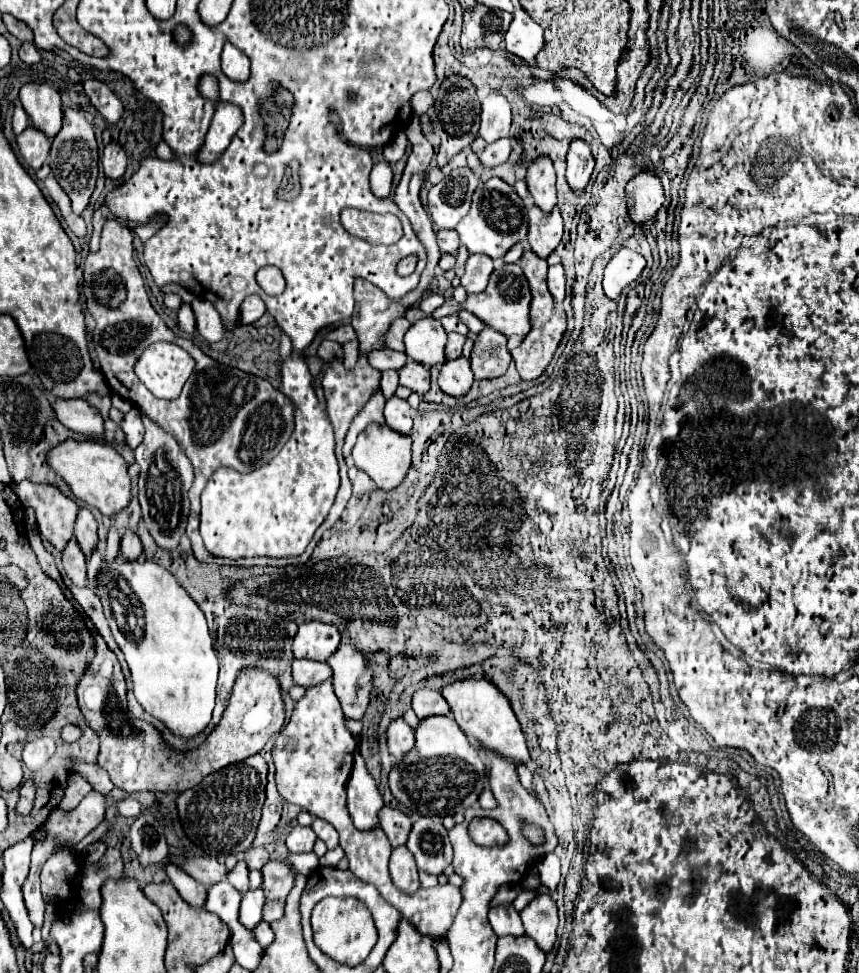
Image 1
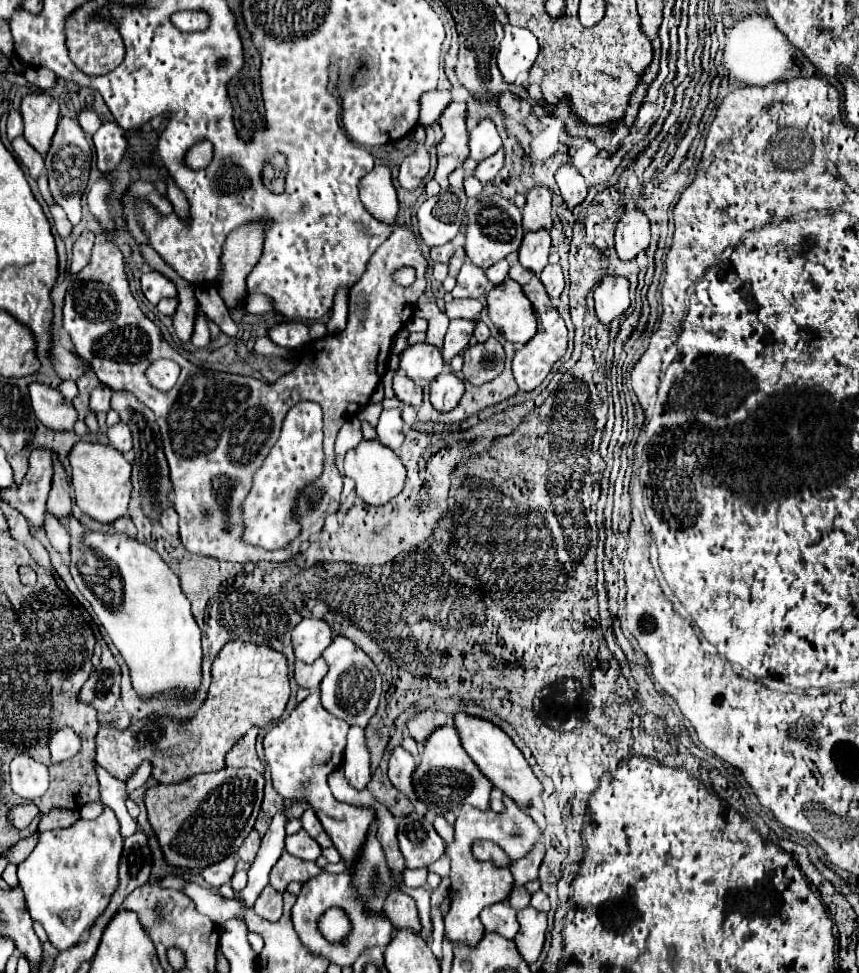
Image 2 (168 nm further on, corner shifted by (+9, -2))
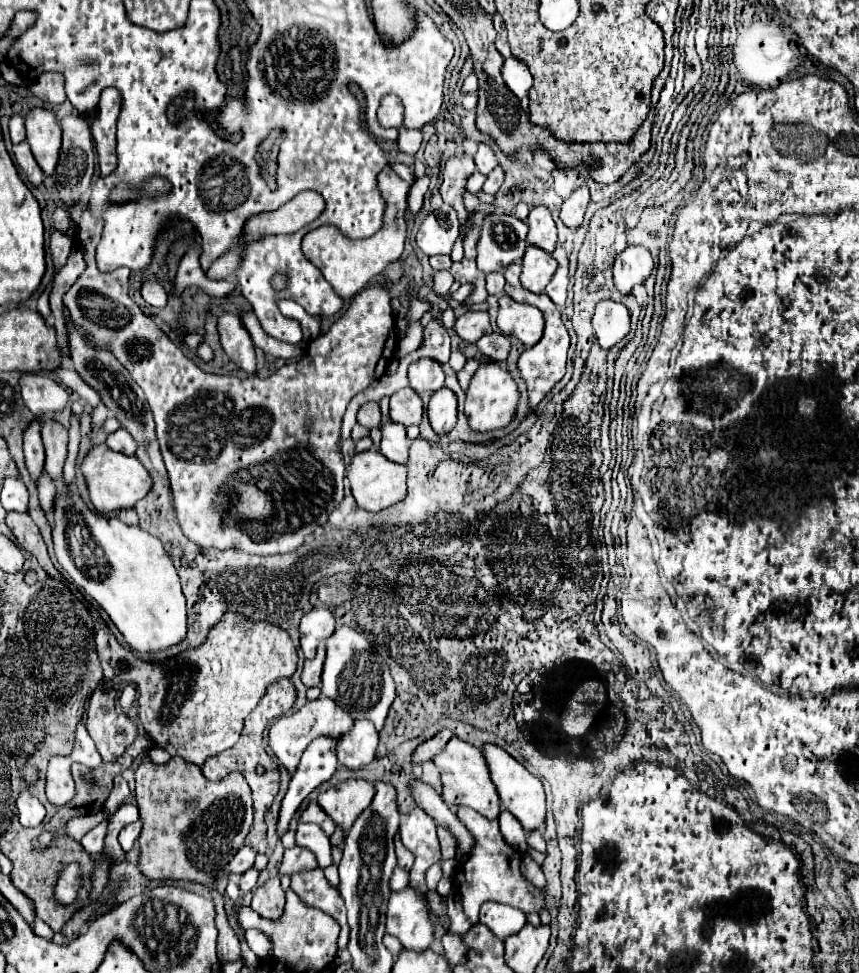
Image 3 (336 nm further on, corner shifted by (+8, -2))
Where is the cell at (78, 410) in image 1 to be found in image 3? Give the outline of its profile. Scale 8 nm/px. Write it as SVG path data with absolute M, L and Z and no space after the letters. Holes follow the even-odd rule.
M22 375L20 389L26 407L38 419L44 415L60 413L68 403L68 391L48 375Z

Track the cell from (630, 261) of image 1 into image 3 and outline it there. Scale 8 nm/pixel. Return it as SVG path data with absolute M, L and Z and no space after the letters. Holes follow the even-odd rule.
M612 299L600 301L596 305L592 327L598 343L604 349L610 349L630 331L630 309L624 303L614 303Z

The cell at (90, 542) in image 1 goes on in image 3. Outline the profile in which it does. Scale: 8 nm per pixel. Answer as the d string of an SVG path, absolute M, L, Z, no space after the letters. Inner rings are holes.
M44 419L42 423L42 439L46 447L46 473L54 483L62 479L62 467L66 461L66 445L68 445L68 429L64 429L54 419Z

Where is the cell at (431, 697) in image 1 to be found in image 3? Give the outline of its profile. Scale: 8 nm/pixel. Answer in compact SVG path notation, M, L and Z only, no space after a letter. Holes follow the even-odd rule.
M448 727L440 729L434 737L430 737L428 741L420 743L412 755L412 763L424 763L428 759L432 759L438 751L442 751L442 747L448 743L448 739L452 737L452 731Z

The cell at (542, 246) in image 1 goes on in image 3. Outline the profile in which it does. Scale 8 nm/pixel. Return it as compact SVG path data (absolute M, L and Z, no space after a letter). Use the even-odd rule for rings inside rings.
M528 245L526 247L526 253L524 253L524 259L522 259L522 275L520 275L520 281L526 289L530 289L532 293L542 293L546 283L552 279L558 263L556 259L534 247L534 245Z

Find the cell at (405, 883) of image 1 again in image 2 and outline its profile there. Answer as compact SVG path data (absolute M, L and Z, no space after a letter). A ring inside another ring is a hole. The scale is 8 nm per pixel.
M391 893L385 901L385 915L395 929L413 929L413 933L421 933L419 911L409 895Z

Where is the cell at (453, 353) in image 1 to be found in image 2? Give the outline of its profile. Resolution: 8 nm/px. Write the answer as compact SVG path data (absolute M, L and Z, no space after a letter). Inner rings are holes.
M451 319L447 335L445 335L445 345L441 349L445 361L451 361L453 355L461 353L469 345L475 325L477 325L475 319Z

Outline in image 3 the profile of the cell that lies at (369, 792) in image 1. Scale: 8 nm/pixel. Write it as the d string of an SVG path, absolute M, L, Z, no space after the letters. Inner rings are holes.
M366 719L356 721L354 727L338 741L338 747L336 747L338 763L356 771L374 761L372 757L376 757L374 755L376 747L378 747L378 731L372 725L372 721L366 721Z

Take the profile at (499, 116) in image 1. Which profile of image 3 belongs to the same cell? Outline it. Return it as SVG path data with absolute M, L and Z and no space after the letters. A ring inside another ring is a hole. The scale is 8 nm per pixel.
M478 143L478 151L474 155L474 161L476 161L476 167L482 175L488 175L498 165L496 155L488 143Z

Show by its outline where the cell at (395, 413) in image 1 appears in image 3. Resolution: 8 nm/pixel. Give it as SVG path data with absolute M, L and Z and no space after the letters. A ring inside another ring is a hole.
M386 421L382 425L382 441L380 441L380 453L394 461L394 463L406 463L408 459L408 447L410 439L406 435L406 427L396 421Z

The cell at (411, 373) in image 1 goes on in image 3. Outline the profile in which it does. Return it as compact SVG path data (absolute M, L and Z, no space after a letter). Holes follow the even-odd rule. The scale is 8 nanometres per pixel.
M404 387L400 391L396 391L390 397L390 417L402 425L418 425L422 419L422 399L420 395L410 389Z

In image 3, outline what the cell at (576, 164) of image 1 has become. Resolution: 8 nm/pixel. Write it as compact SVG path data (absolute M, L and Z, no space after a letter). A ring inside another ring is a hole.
M578 187L576 191L572 191L572 195L562 203L562 211L560 211L560 219L564 221L564 225L578 227L584 219L584 211L588 203L590 203L588 187Z

